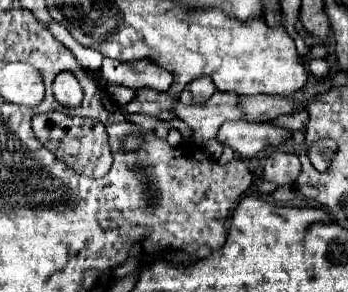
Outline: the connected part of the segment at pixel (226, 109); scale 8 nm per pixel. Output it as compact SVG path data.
M215 91L203 107L185 107L183 103L175 103L173 113L177 113L177 117L193 129L197 143L203 139L213 139L223 123L243 119L239 95L221 91Z

